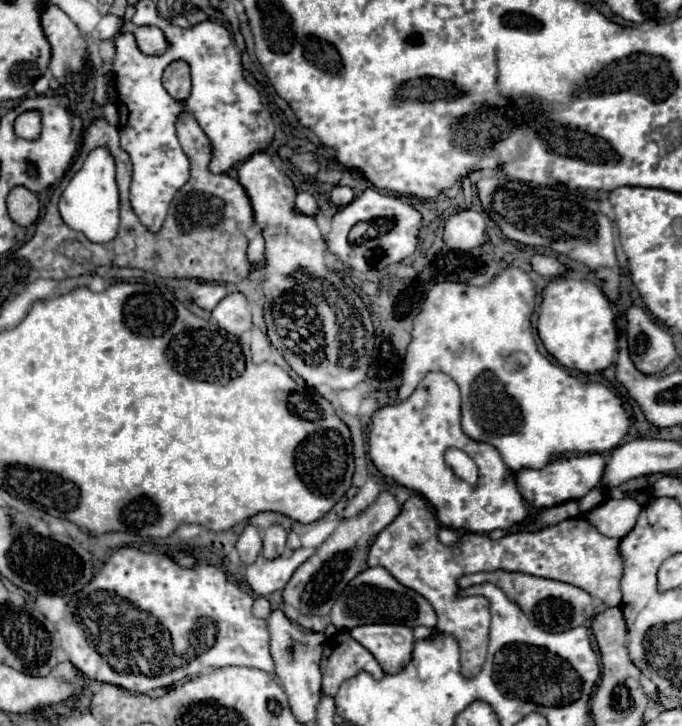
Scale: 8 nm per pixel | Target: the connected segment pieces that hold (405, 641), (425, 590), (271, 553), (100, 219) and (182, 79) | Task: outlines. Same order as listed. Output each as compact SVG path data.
M371 623L359 625L349 633L373 653L373 657L379 661L387 675L399 673L411 661L415 637L407 625Z
M413 495L403 503L401 513L393 519L393 523L377 535L369 549L369 567L385 567L401 585L417 591L433 605L439 617L437 629L457 637L459 641L461 675L473 677L481 671L487 657L491 613L489 601L483 597L457 597L457 579L461 575L497 569L521 571L575 585L603 601L605 607L617 607L621 605L619 581L623 577L617 545L617 539L601 535L585 521L585 517L575 517L537 531L515 531L497 541L479 533L463 533L457 547L445 547L437 539L437 519L433 509L423 497Z
M271 525L263 535L263 557L265 559L277 559L285 553L285 539L287 533L279 525Z
M99 147L87 157L81 171L71 179L71 183L63 191L59 199L59 211L61 211L63 221L71 229L85 233L85 237L93 243L107 243L117 235L119 193L117 193L117 183L115 183L113 157L109 155L107 149Z
M173 61L163 73L163 87L171 97L185 99L191 91L191 73L185 61Z

